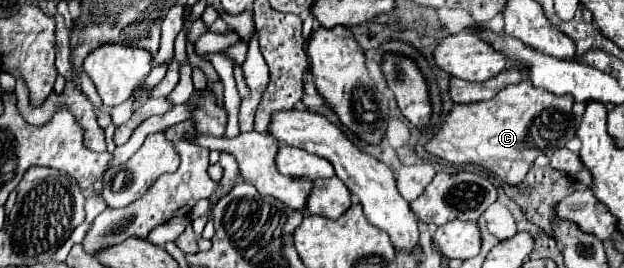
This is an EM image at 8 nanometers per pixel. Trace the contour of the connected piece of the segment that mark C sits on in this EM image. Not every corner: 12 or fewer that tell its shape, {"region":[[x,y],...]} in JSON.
{"region":[[522,81],[454,105],[426,151],[518,185],[576,137],[574,99]]}

